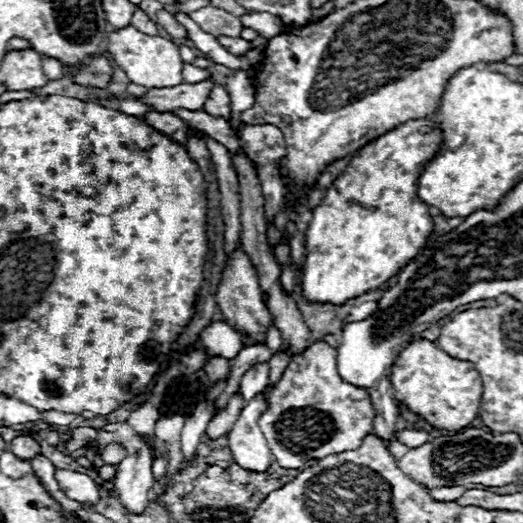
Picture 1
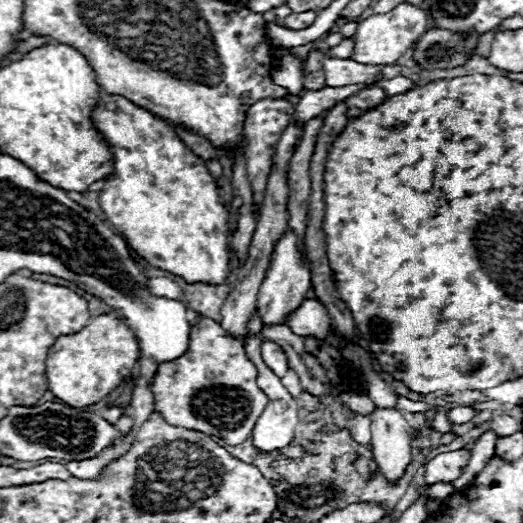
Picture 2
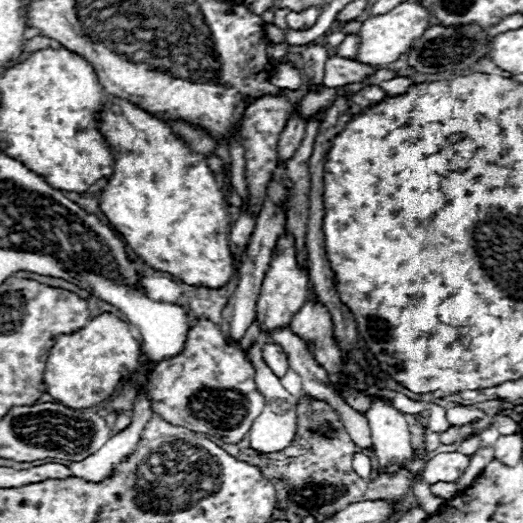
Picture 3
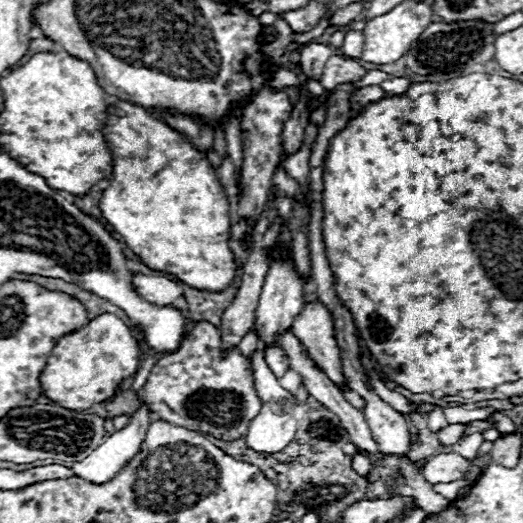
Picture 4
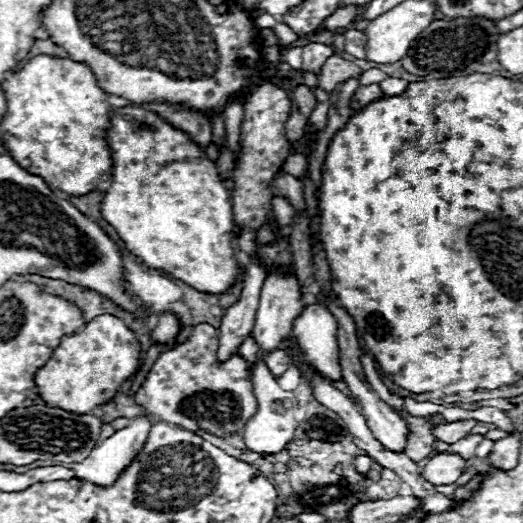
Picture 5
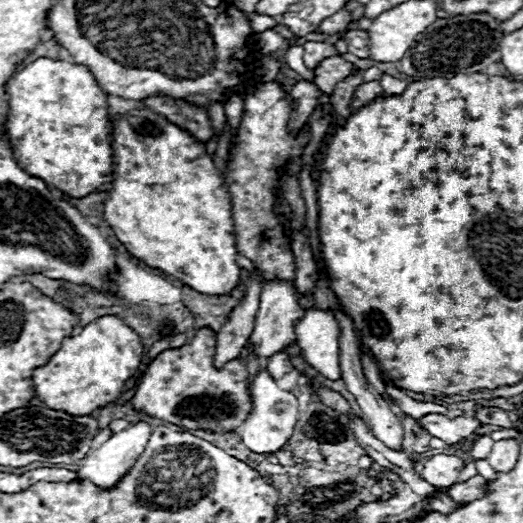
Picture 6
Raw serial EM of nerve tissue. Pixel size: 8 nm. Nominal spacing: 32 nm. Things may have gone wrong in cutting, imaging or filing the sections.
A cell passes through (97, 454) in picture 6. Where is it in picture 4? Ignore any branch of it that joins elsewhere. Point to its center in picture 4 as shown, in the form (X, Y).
(121, 447)

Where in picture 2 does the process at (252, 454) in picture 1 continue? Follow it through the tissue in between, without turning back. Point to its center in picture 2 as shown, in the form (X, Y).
(277, 428)

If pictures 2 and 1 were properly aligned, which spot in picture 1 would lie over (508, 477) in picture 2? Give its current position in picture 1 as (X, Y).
(18, 498)

